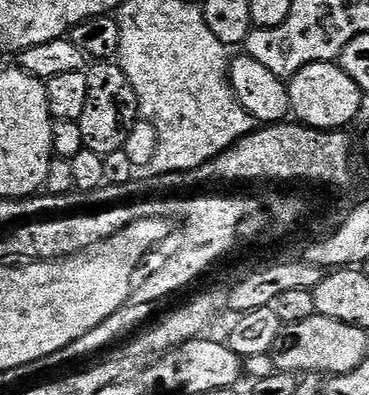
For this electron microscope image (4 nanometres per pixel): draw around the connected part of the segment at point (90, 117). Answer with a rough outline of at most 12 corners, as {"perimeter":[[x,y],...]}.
{"perimeter":[[113,61],[87,69],[77,120],[83,144],[123,150],[139,119],[137,95]]}

